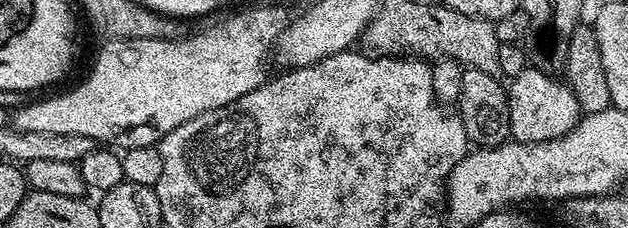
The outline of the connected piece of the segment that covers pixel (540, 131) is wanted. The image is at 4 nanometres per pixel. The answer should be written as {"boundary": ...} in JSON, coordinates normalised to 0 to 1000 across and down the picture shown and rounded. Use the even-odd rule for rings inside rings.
{"boundary":[[[838,298],[807,377],[811,421],[811,583],[826,623],[876,623],[908,588],[928,513],[904,355],[879,342],[861,307]]]}

